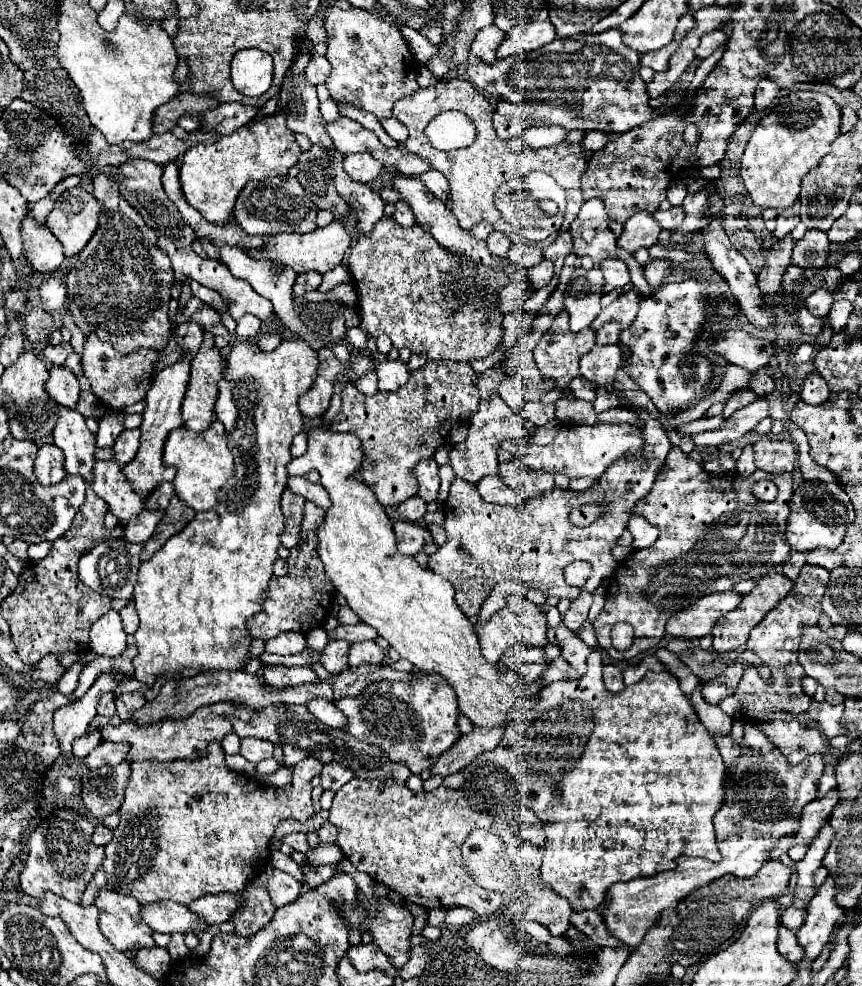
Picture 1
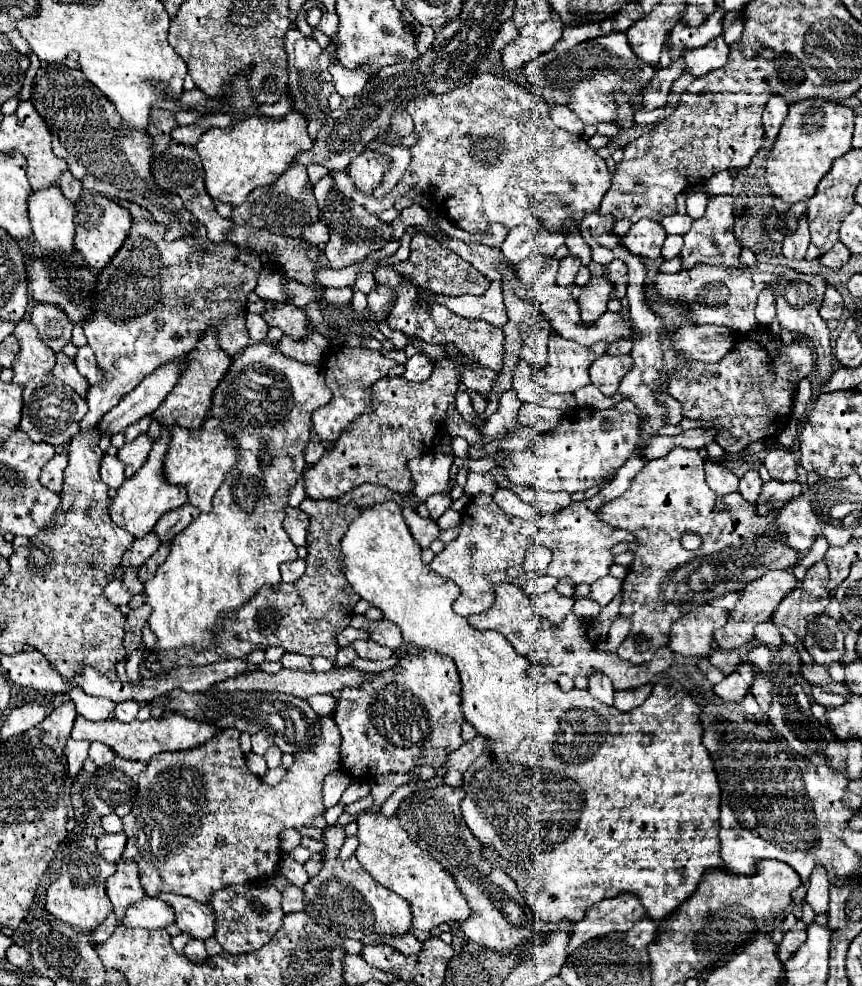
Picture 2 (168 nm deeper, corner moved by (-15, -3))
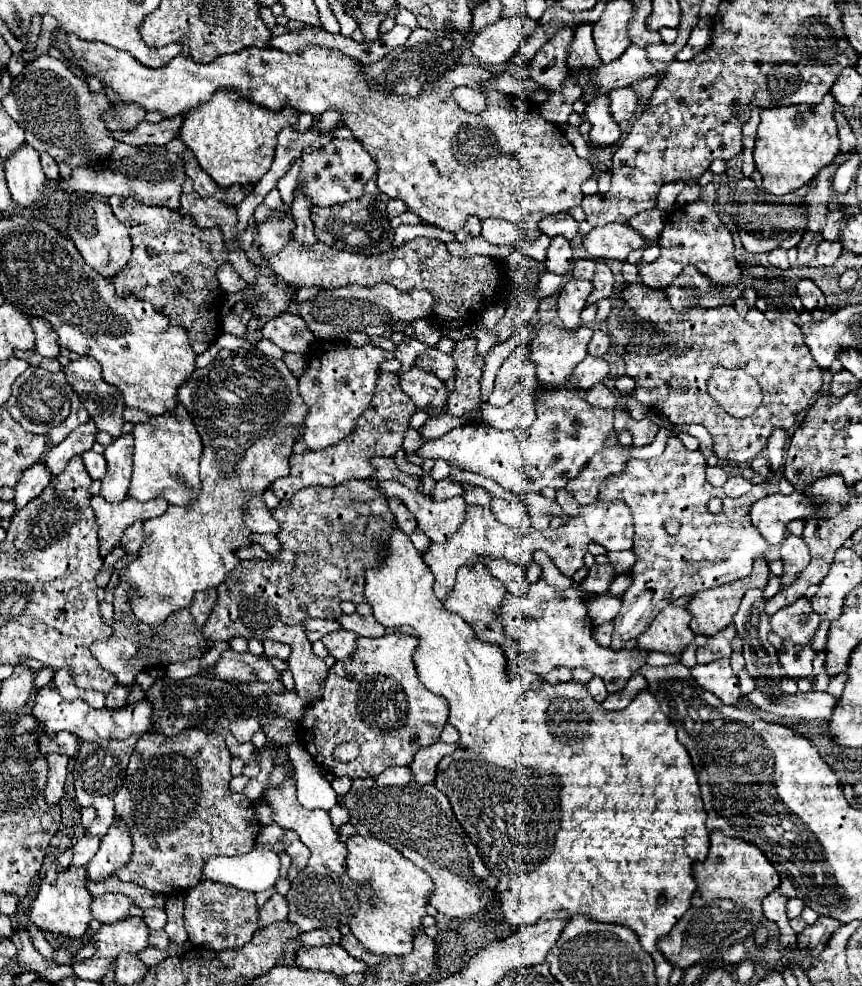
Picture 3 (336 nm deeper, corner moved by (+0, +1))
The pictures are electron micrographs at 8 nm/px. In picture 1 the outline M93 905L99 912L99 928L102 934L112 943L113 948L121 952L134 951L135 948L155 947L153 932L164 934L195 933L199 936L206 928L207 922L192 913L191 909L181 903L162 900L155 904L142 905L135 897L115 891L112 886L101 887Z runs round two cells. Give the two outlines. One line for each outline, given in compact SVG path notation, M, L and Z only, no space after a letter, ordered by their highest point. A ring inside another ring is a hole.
M112 886L101 887L93 905L99 912L99 928L121 952L135 948L155 947L152 929L140 918L140 902L135 897L115 891Z
M162 900L155 904L140 904L140 918L153 932L164 934L195 933L199 936L206 928L207 922L192 913L191 909L181 903Z

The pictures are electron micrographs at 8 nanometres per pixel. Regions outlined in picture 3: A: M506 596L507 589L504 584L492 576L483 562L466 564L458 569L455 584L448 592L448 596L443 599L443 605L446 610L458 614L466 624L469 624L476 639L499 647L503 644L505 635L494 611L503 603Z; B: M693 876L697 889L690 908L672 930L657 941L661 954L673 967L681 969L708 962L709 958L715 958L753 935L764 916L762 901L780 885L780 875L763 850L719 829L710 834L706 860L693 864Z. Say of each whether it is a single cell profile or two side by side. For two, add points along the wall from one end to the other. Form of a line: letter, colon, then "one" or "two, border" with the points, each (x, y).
A: one
B: one

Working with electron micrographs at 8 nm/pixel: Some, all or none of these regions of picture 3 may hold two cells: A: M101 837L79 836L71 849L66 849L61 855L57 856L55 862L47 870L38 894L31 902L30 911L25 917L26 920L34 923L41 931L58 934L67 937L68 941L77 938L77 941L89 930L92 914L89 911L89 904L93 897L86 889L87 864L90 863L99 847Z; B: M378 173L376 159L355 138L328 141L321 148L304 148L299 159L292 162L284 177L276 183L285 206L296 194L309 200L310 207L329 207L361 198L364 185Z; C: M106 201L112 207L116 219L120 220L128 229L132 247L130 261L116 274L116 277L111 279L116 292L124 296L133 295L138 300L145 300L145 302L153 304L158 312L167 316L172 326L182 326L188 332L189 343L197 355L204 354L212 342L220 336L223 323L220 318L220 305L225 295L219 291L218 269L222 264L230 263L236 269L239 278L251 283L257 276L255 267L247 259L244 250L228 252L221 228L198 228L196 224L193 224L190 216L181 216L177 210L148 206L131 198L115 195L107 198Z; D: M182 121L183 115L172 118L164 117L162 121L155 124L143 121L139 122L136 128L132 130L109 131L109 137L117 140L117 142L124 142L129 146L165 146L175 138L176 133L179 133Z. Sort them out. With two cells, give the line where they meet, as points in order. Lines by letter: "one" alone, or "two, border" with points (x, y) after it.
A: two, border (71, 848), (73, 864), (78, 868), (80, 866), (85, 867)
B: two, border (299, 158), (298, 176), (296, 193)
C: one
D: one

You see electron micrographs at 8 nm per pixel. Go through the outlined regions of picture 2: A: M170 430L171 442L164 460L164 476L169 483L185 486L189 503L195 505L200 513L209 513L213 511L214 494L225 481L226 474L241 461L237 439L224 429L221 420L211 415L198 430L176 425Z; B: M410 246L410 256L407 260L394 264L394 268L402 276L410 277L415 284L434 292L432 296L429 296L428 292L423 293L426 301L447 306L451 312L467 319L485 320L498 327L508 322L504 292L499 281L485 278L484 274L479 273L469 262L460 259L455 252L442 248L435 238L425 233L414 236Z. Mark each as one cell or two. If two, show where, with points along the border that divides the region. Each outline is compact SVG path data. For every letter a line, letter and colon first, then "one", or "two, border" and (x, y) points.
A: one
B: two, border (489, 280), (487, 286), (479, 294), (434, 294)

